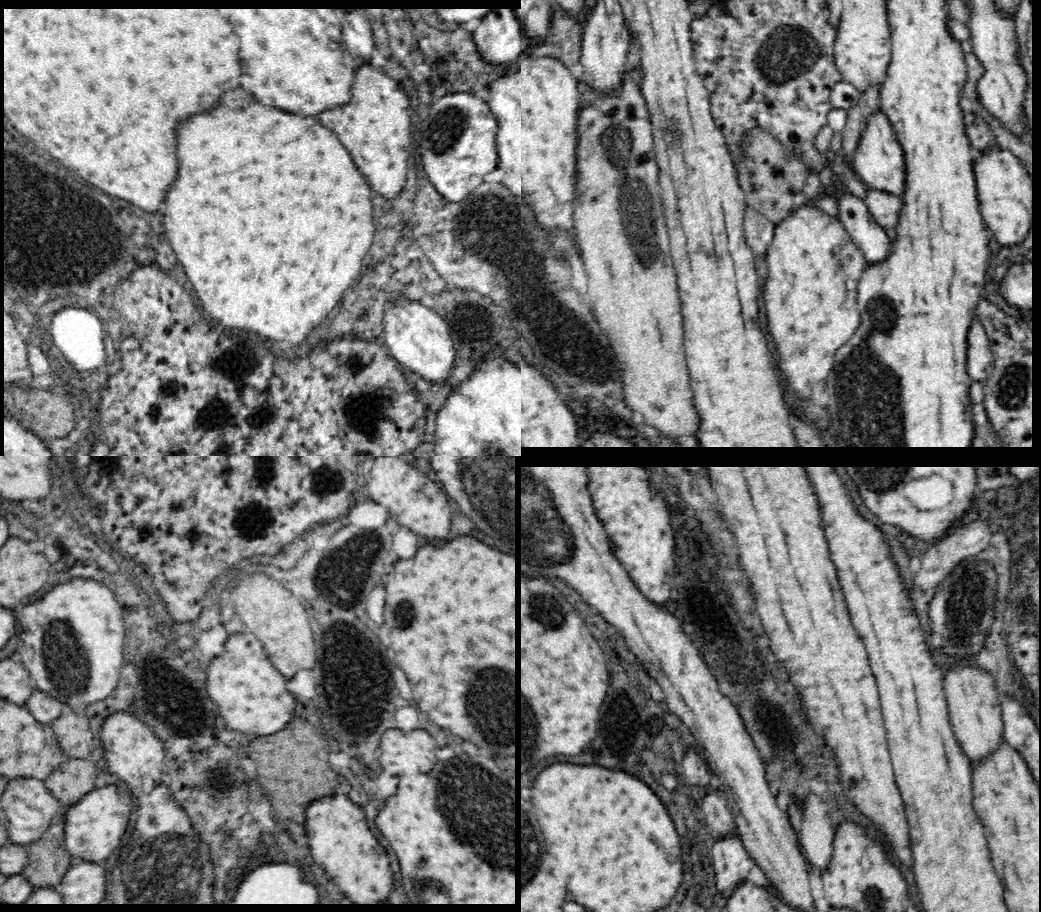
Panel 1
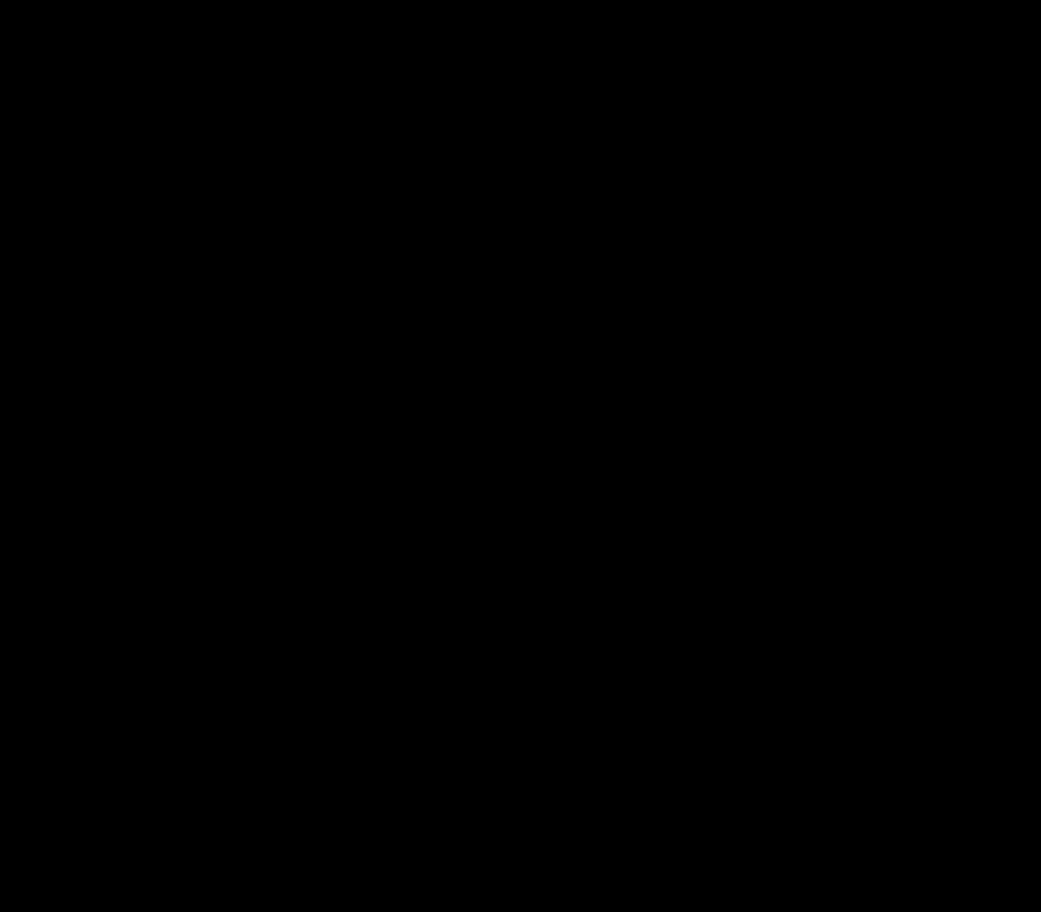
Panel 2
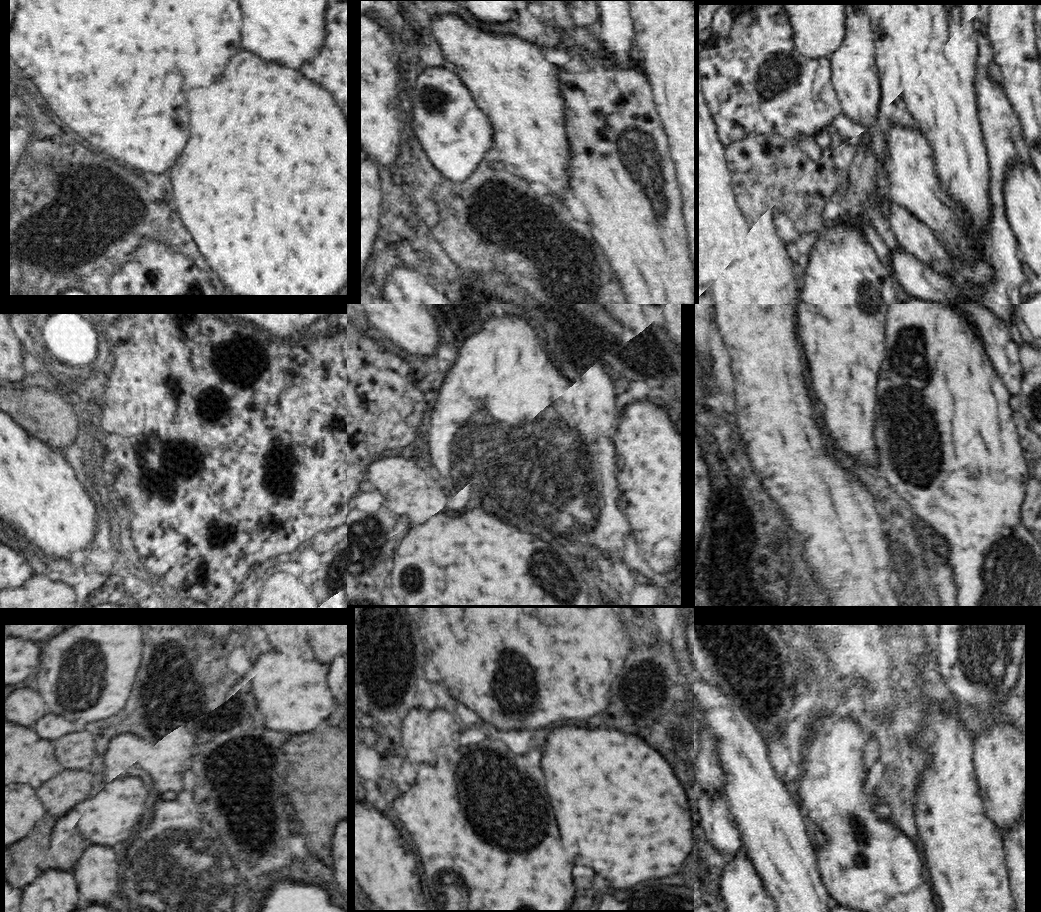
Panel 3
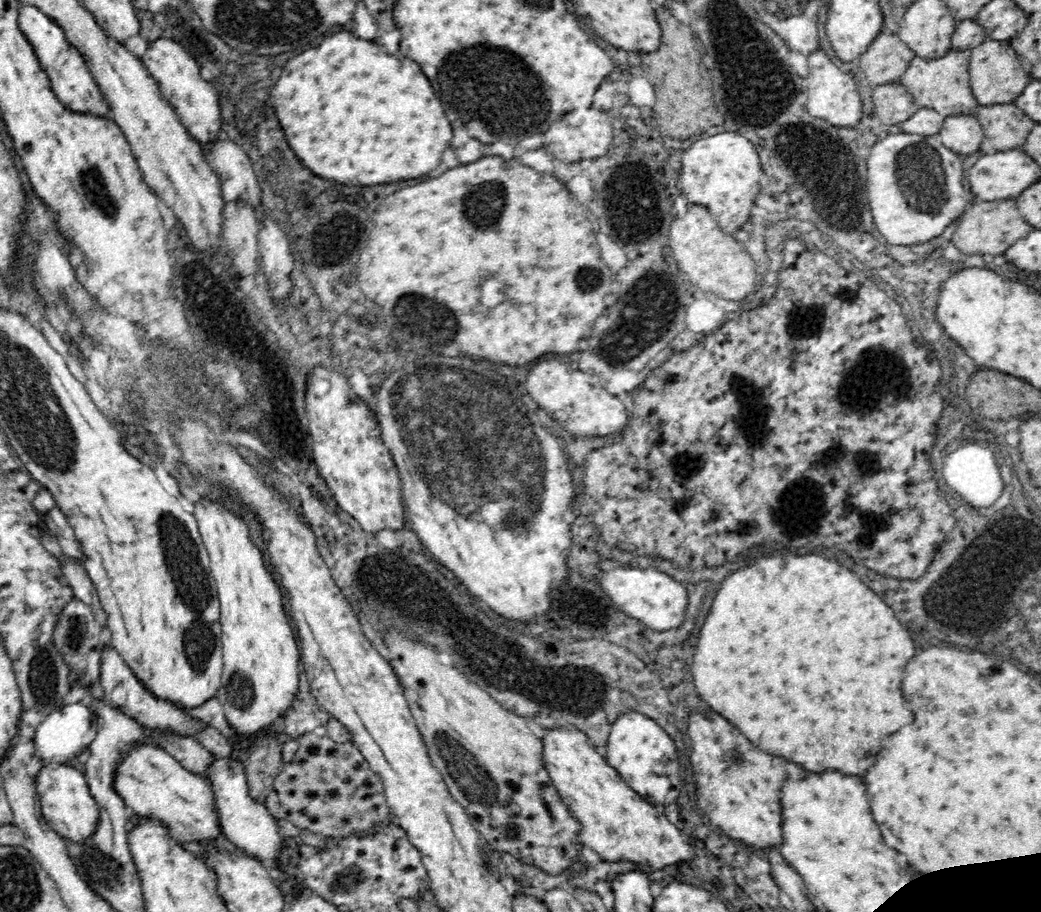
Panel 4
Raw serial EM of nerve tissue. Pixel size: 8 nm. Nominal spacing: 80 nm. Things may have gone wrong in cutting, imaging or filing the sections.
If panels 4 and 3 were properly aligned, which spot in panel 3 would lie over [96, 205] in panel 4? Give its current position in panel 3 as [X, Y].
[859, 814]

